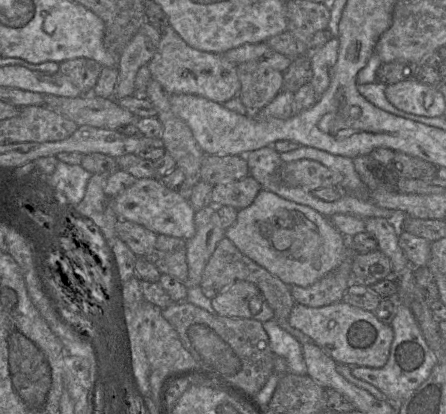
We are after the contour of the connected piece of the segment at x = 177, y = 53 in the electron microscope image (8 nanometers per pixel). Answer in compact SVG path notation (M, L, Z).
M170 25L162 32L159 46L148 63L152 79L169 95L197 95L220 104L240 92L236 66L222 54L202 52L188 46Z

